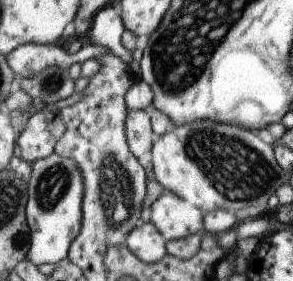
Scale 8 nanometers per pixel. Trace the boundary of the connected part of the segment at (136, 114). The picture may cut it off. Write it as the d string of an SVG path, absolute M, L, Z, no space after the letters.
M130 111L127 118L128 144L140 162L146 162L152 157L155 143L152 120L146 111Z

